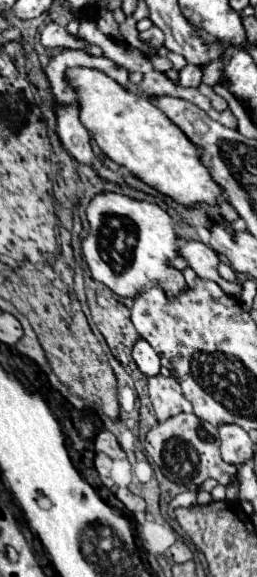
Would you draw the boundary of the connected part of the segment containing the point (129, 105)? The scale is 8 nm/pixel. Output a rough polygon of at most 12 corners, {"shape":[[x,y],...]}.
{"shape":[[96,69],[66,79],[118,165],[184,207],[226,191],[154,103]]}

